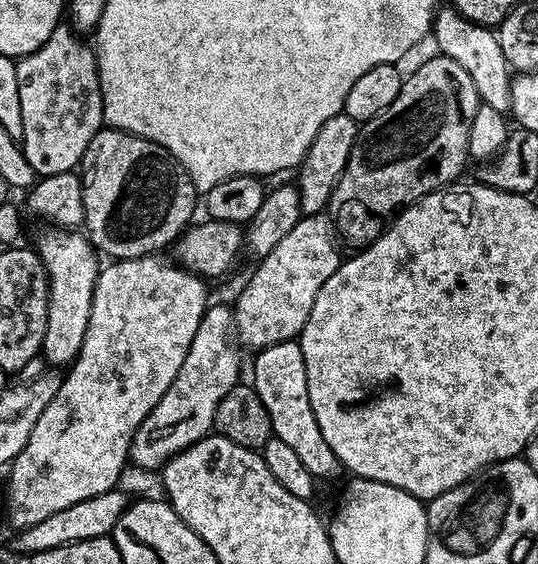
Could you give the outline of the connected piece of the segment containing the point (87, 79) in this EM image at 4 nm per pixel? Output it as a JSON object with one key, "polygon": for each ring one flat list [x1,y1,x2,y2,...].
{"polygon":[[62,23,55,31,51,31,51,39,47,39,39,51,29,53,17,61,19,104,23,114,23,135,19,138,19,144,38,178,74,172,87,151,87,143,91,143,91,139,95,139,95,135,105,125,97,54,94,46,85,41,88,40,82,34]]}

